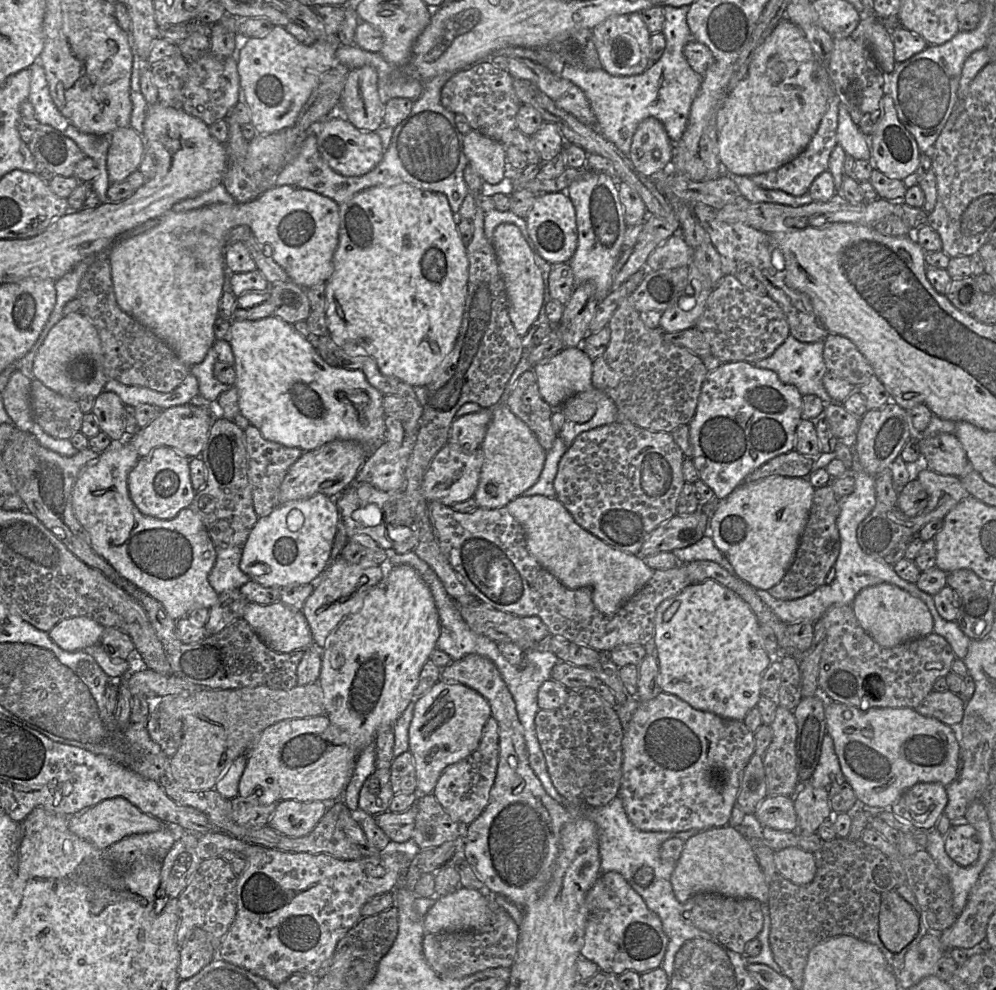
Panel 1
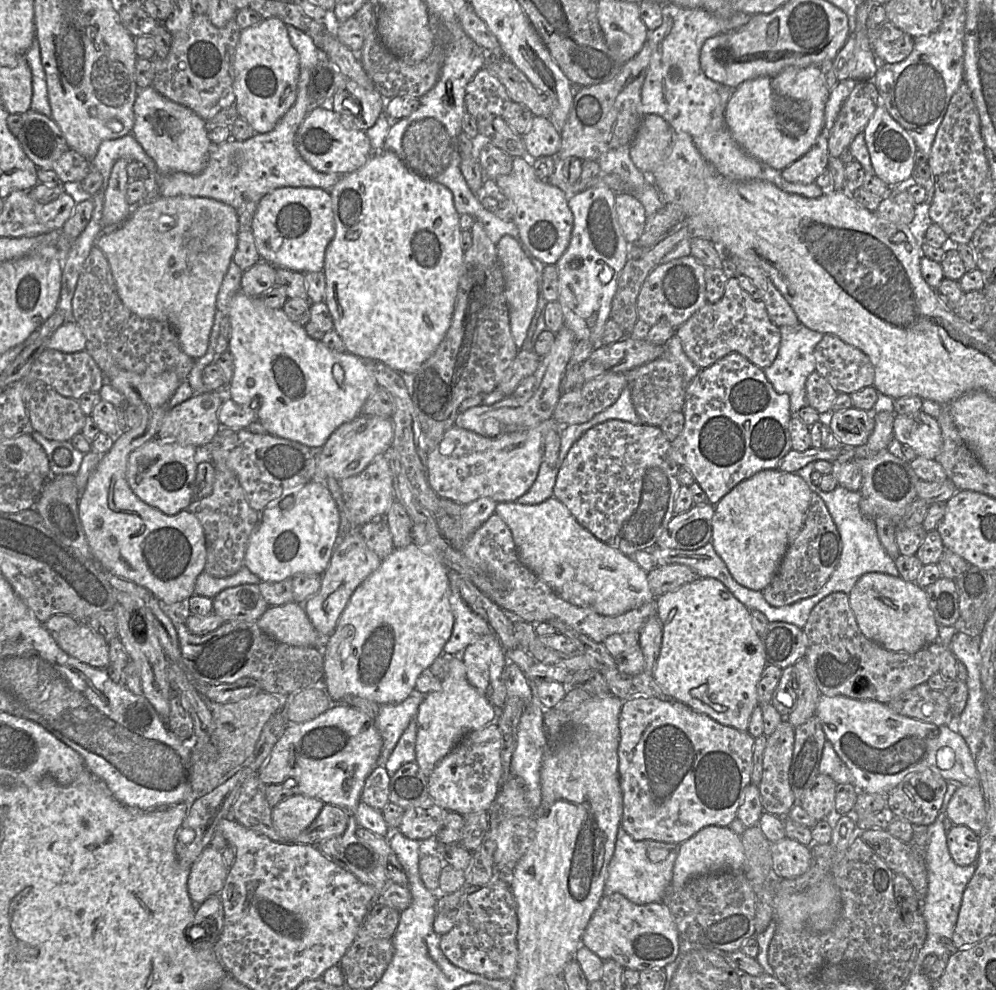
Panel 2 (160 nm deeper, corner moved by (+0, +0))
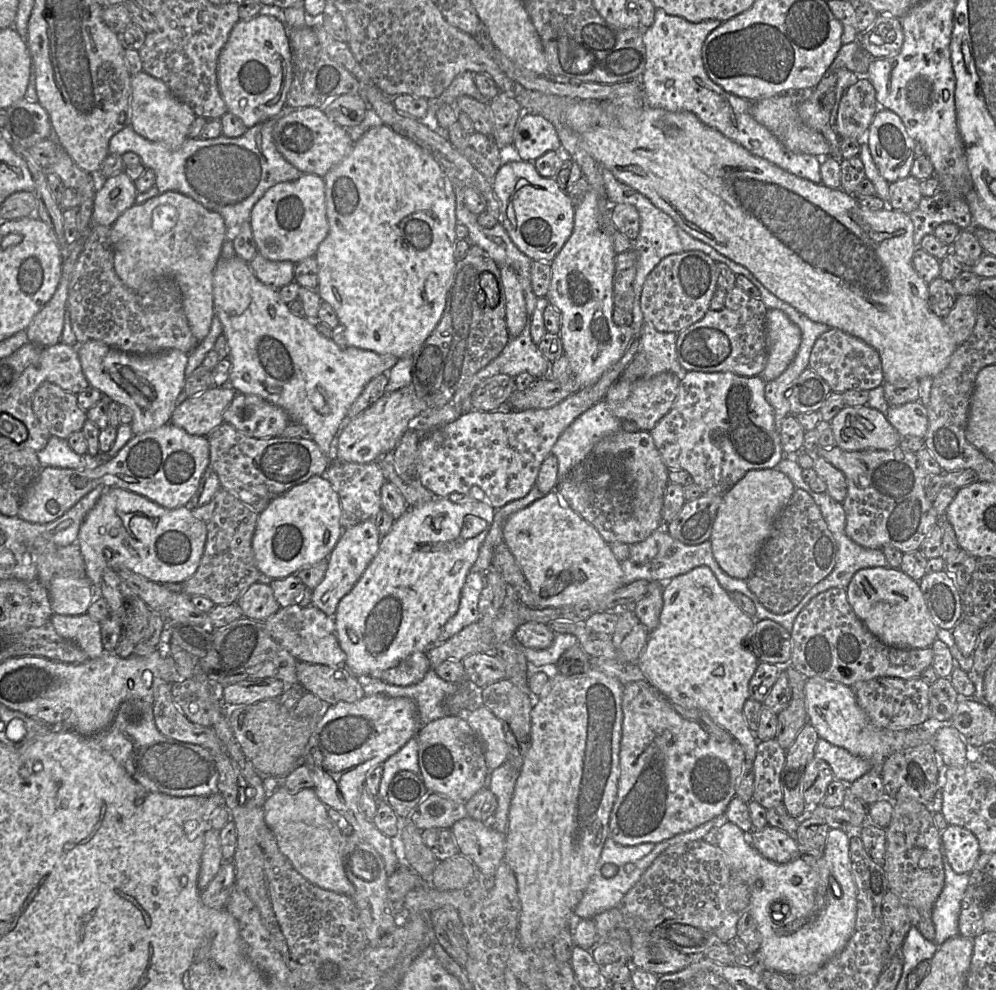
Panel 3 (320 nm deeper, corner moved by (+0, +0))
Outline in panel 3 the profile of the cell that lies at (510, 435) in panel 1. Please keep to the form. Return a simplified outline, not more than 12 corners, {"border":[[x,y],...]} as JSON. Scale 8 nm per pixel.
{"border":[[409,507],[334,615],[345,667],[427,652],[493,523]]}

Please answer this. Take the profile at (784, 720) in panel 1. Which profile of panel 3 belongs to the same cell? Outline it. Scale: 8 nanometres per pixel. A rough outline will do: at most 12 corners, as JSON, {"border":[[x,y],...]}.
{"border":[[776,738],[758,741],[753,800],[783,803],[786,751]]}

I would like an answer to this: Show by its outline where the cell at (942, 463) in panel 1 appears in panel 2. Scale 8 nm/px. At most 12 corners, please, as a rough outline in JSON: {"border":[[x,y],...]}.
{"border":[[896,414],[893,437],[926,459],[942,450],[937,419]]}

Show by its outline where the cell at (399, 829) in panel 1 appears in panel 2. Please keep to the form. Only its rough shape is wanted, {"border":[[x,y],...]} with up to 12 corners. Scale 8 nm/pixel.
{"border":[[429,796],[405,810],[398,831],[435,839],[447,810]]}

